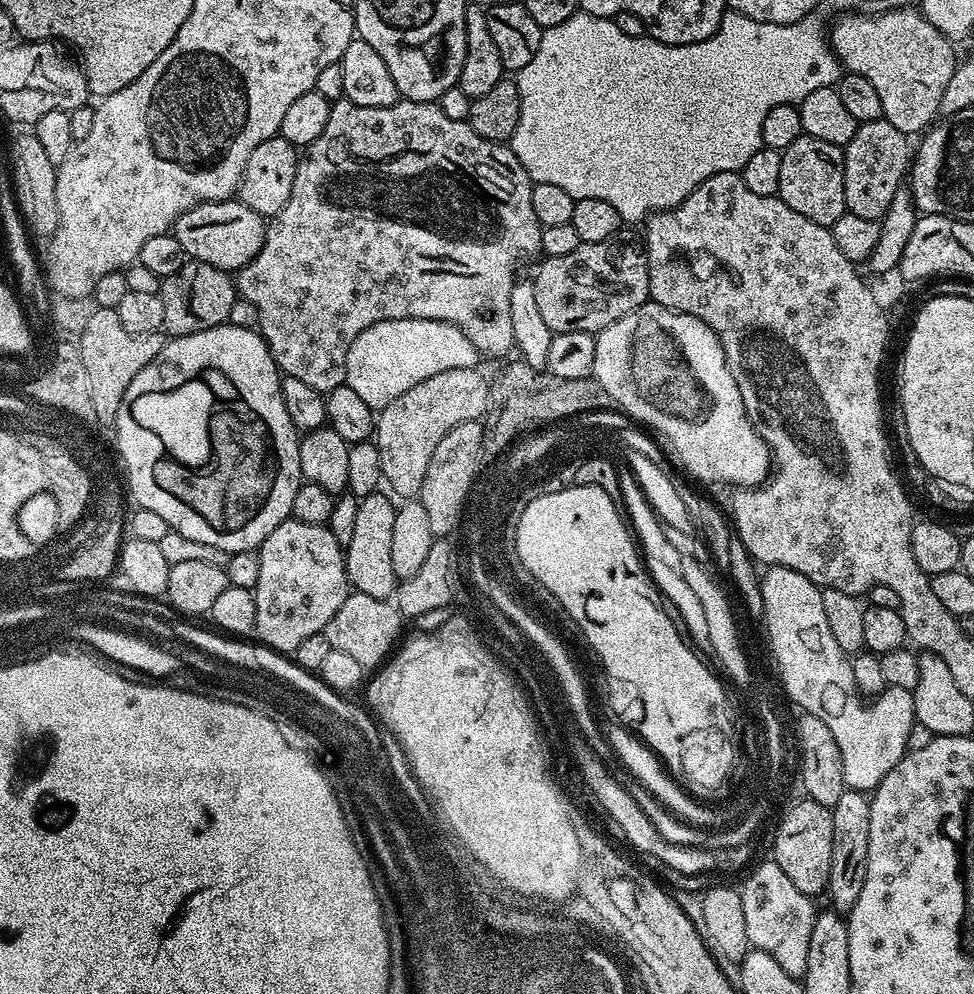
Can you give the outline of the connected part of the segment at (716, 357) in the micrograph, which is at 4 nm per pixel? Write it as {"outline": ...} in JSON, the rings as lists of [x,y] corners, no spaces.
{"outline":[[[649,302],[610,322],[610,326],[595,333],[595,338],[592,376],[600,383],[602,392],[618,402],[622,413],[636,424],[653,428],[670,452],[672,447],[671,455],[678,464],[680,459],[679,467],[693,481],[754,488],[768,479],[774,467],[768,443],[758,435],[746,414],[742,394],[738,394],[738,382],[734,382],[734,374],[728,369],[724,348],[706,322]]]}

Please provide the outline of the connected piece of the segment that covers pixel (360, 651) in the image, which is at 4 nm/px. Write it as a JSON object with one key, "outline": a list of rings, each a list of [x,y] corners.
{"outline":[[[353,591],[346,598],[346,602],[342,602],[338,614],[330,618],[323,633],[334,650],[342,650],[342,654],[354,657],[358,666],[365,670],[376,670],[389,659],[390,653],[397,647],[401,639],[400,623],[400,611],[391,599],[370,598],[370,594]]]}

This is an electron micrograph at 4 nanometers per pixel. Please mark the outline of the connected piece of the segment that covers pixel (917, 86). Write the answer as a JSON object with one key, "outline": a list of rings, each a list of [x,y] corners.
{"outline":[[[892,6],[889,12],[880,12],[877,16],[840,14],[832,28],[830,24],[830,43],[843,71],[862,74],[862,78],[867,78],[882,102],[883,119],[906,134],[923,133],[937,119],[942,94],[958,63],[958,55],[952,49],[955,48],[953,41],[942,35],[924,16],[923,11],[916,9],[915,12],[913,8]]]}

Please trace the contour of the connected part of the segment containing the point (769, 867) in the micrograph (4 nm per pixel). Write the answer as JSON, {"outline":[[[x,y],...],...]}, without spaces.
{"outline":[[[775,862],[758,865],[742,883],[740,897],[749,945],[757,952],[770,954],[791,976],[803,977],[808,969],[806,957],[810,955],[810,930],[814,930],[818,911],[817,905],[812,905],[815,904],[813,897],[802,894],[802,890],[786,878],[782,866]]]}

